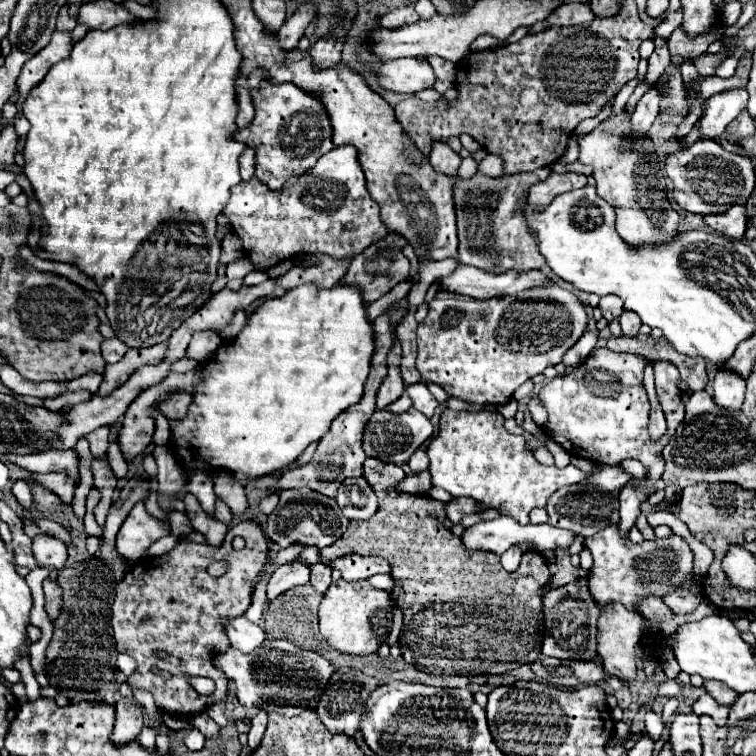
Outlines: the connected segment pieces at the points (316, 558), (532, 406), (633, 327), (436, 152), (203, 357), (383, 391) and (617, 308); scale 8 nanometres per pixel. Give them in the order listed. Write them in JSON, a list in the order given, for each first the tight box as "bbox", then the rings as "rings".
[{"bbox":[298,546,320,564],"rings":[[[306,546],[298,558],[302,558],[302,562],[306,562],[306,564],[316,564],[316,562],[320,562],[320,548]]]},{"bbox":[528,396,546,426],"rings":[[[532,396],[530,404],[528,404],[528,410],[530,410],[530,414],[532,414],[532,420],[534,420],[538,426],[544,426],[544,422],[546,422],[546,410],[544,410],[544,406],[540,406],[538,396]]]},{"bbox":[620,310,640,334],"rings":[[[624,310],[622,316],[620,316],[620,326],[622,326],[622,332],[624,334],[638,334],[638,328],[640,328],[640,318],[638,314],[630,312],[630,310]]]},{"bbox":[428,142,462,176],"rings":[[[434,142],[434,150],[430,152],[428,160],[436,172],[442,172],[446,176],[456,176],[460,162],[462,162],[460,154],[442,142]]]},{"bbox":[186,330,220,362],"rings":[[[210,330],[208,332],[198,332],[190,340],[190,346],[186,350],[186,358],[192,358],[196,362],[206,362],[214,356],[214,352],[218,350],[218,344],[220,344],[218,334],[210,334]]]},{"bbox":[376,342,404,408],"rings":[[[396,342],[394,350],[390,350],[390,356],[388,356],[388,376],[378,390],[378,398],[376,398],[378,408],[386,408],[388,404],[396,402],[404,394],[404,380],[400,376],[398,358],[400,358],[400,344]]]},{"bbox":[598,294,622,322],"rings":[[[608,294],[608,296],[600,298],[598,308],[602,310],[602,316],[610,322],[610,320],[614,320],[614,318],[620,316],[620,312],[622,312],[622,300],[618,296],[614,296],[614,294]]]}]

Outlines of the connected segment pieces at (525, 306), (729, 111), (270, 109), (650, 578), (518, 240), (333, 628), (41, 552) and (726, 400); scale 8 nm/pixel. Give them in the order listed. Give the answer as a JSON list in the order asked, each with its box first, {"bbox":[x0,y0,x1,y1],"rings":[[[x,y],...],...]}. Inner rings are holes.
[{"bbox":[416,286,586,406],"rings":[[[556,286],[556,298],[494,298],[494,300],[478,300],[478,298],[470,298],[470,296],[462,296],[462,294],[452,294],[452,292],[438,292],[436,298],[430,302],[430,312],[428,312],[428,318],[418,324],[418,358],[416,358],[416,368],[422,376],[424,382],[434,382],[438,386],[442,386],[446,390],[448,396],[452,398],[458,398],[458,400],[464,400],[468,404],[480,404],[480,406],[500,406],[500,404],[506,404],[512,400],[512,394],[514,390],[524,384],[528,378],[536,376],[536,374],[542,374],[544,368],[548,366],[556,366],[562,362],[562,356],[566,354],[566,350],[570,346],[574,346],[574,342],[578,342],[578,338],[584,334],[586,330],[586,312],[584,312],[584,306],[582,302],[568,290],[562,290],[560,286]]]},{"bbox":[700,88,748,138],"rings":[[[746,88],[724,90],[708,98],[706,112],[700,120],[702,138],[718,138],[726,130],[726,126],[746,108],[746,102],[748,102]]]},{"bbox":[236,82,334,190],"rings":[[[262,82],[260,90],[252,92],[252,98],[256,118],[250,130],[240,130],[236,138],[256,150],[256,178],[270,190],[280,190],[288,178],[314,168],[318,158],[334,148],[330,116],[316,94],[292,82]]]},{"bbox":[584,524,694,614],"rings":[[[612,524],[600,530],[598,534],[586,538],[584,546],[592,552],[594,558],[594,566],[590,568],[588,576],[588,586],[602,608],[618,602],[626,610],[640,614],[638,610],[640,600],[648,596],[664,598],[668,592],[682,588],[684,582],[694,578],[694,568],[692,568],[694,552],[690,550],[688,542],[678,534],[670,534],[668,538],[644,540],[636,544],[630,540],[630,536],[622,538],[620,526]]]},{"bbox":[454,168,550,272],"rings":[[[538,168],[534,172],[504,174],[500,178],[486,178],[482,174],[472,176],[470,180],[456,182],[454,186],[454,204],[458,218],[458,260],[462,264],[478,266],[490,272],[502,270],[546,270],[546,260],[540,254],[538,238],[528,226],[528,220],[522,212],[526,204],[526,194],[530,186],[544,180],[550,174],[550,168]]]},{"bbox":[318,578,392,656],"rings":[[[340,578],[338,582],[332,582],[322,596],[318,618],[320,634],[334,650],[358,656],[374,654],[386,642],[392,630],[392,602],[388,592],[372,588],[366,580],[346,582]]]},{"bbox":[32,536,68,572],"rings":[[[36,536],[32,542],[32,552],[40,566],[54,568],[58,572],[66,566],[66,560],[68,560],[66,544],[56,538],[38,538]]]},{"bbox":[712,370,746,410],"rings":[[[720,370],[716,372],[716,380],[712,384],[712,400],[726,410],[742,410],[744,404],[744,390],[746,390],[746,382],[736,376],[734,372],[728,370]]]}]

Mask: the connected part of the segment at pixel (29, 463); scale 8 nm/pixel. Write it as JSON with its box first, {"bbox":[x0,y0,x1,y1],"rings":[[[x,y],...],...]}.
{"bbox":[6,450,80,480],"rings":[[[46,450],[42,454],[28,454],[22,458],[6,458],[8,462],[14,462],[22,468],[28,468],[30,472],[64,472],[72,480],[80,480],[78,468],[80,468],[80,456],[72,450]]]}

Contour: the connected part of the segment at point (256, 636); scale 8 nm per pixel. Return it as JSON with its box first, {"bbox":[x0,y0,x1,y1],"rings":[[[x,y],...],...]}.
{"bbox":[226,616,266,654],"rings":[[[244,616],[234,618],[226,624],[228,624],[226,632],[228,632],[232,648],[236,648],[244,654],[250,654],[250,652],[256,652],[262,648],[264,640],[266,640],[266,632],[260,626],[248,622]]]}

